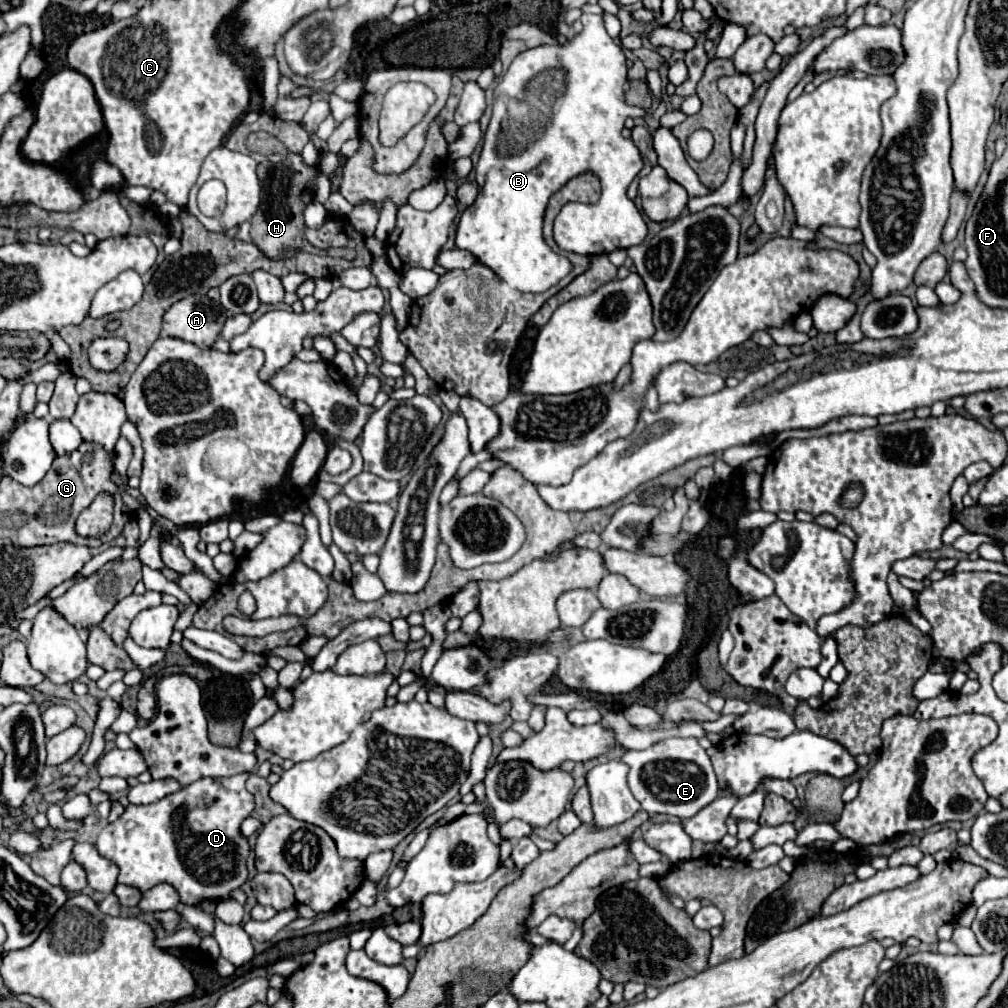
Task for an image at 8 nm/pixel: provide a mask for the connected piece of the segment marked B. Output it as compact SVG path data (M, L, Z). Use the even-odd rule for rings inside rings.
M583 14L583 32L563 46L537 46L521 52L499 78L495 86L493 116L485 132L483 152L475 168L479 198L463 212L457 226L457 248L469 250L489 266L511 288L521 292L545 292L571 272L571 262L555 254L543 240L543 220L549 198L559 192L567 180L579 174L591 174L601 180L601 198L595 206L571 202L554 220L553 237L561 250L577 254L609 254L617 248L631 248L645 240L647 224L643 214L627 198L627 186L643 168L639 148L621 136L625 118L643 116L641 108L625 102L623 84L627 82L627 64L621 46L607 34L603 18Z

